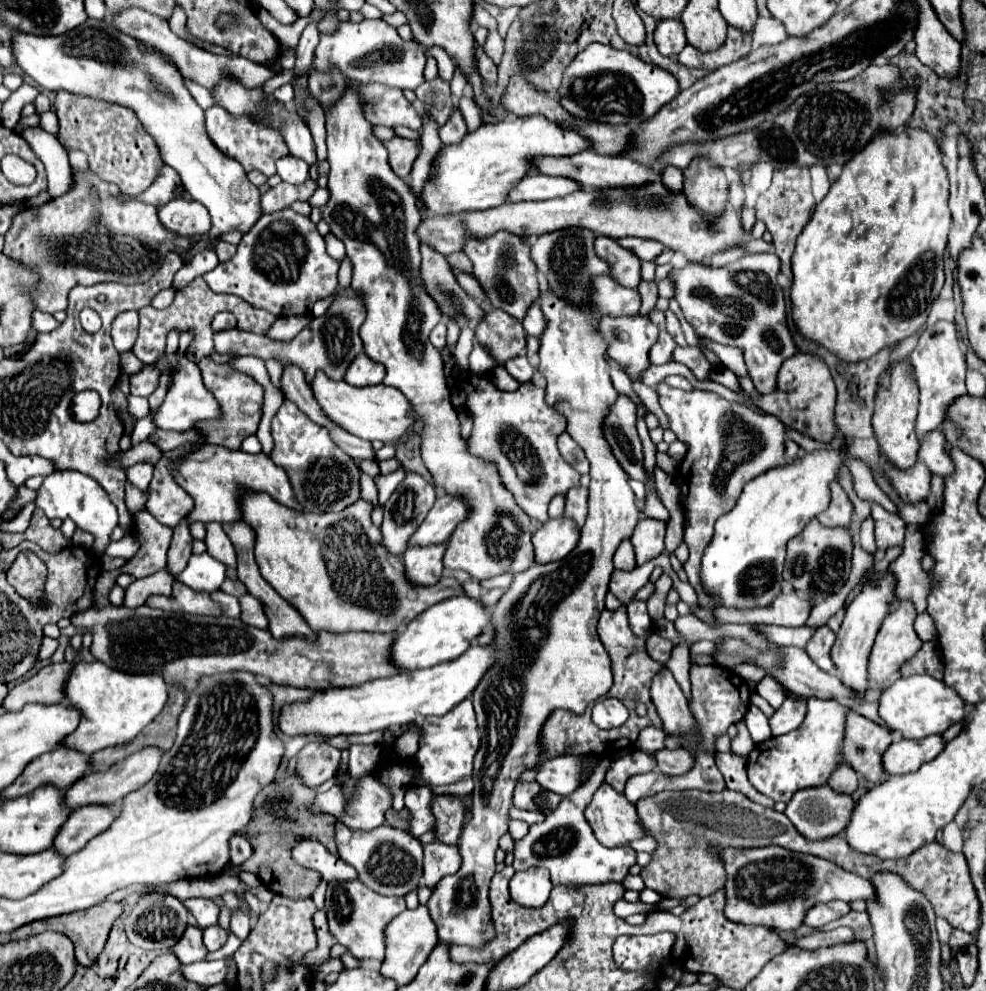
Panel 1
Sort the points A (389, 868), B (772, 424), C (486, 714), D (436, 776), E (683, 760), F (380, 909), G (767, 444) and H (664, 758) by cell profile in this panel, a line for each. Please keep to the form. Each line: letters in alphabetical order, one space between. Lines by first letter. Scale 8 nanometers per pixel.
A
B G
C
D
E H
F

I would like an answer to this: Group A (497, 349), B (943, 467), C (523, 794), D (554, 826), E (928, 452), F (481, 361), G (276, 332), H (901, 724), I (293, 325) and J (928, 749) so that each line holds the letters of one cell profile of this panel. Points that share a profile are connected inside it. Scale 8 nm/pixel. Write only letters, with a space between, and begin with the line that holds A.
A
B E
C
D
F
G I
H
J

